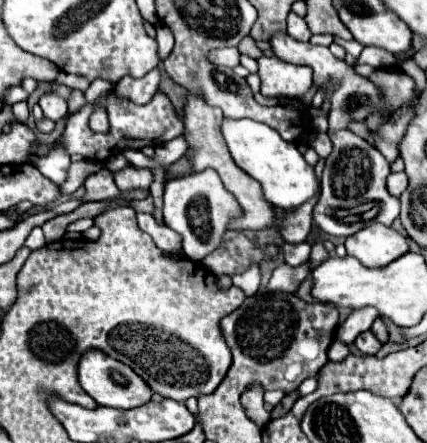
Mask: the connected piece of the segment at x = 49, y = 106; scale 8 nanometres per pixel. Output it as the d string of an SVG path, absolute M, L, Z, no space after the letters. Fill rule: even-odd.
M56 92L42 94L42 98L40 98L38 104L40 104L44 116L50 118L50 120L54 120L54 122L58 122L58 120L60 120L62 116L66 116L66 112L68 112L66 100L64 100L60 94L56 94Z

